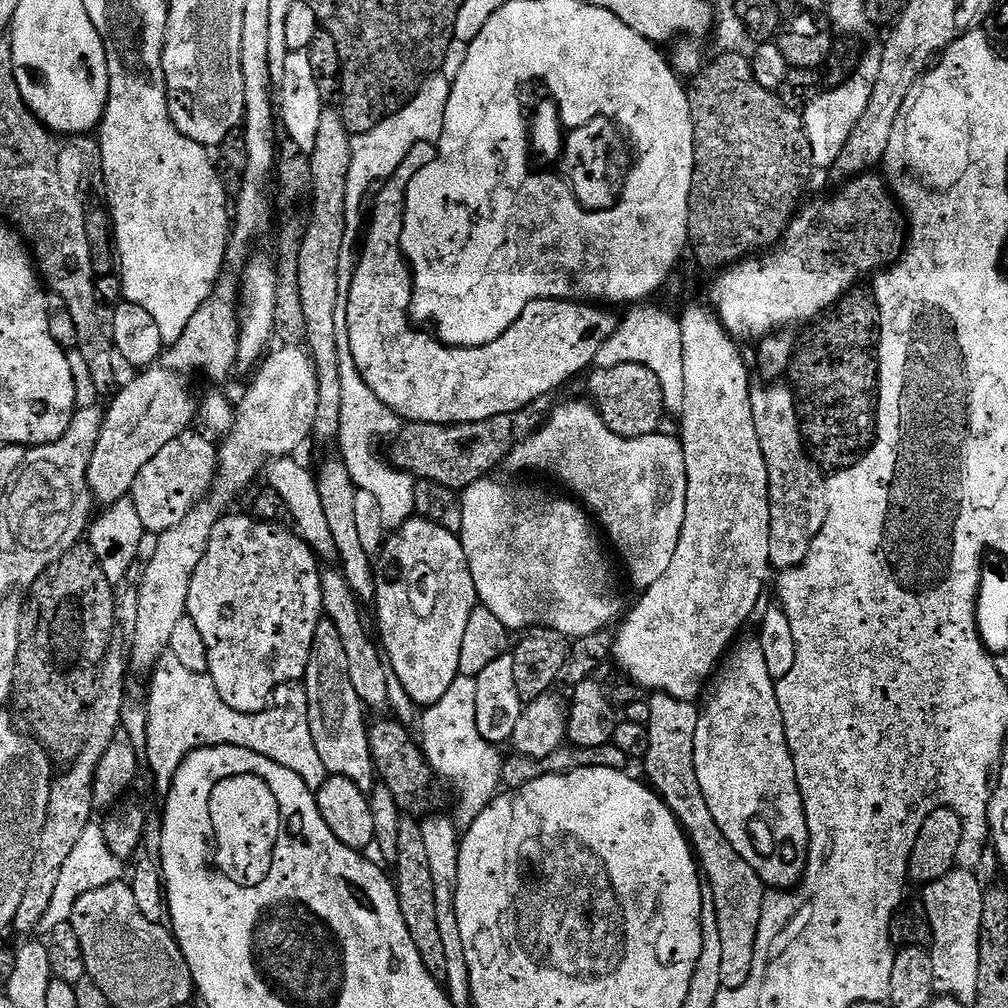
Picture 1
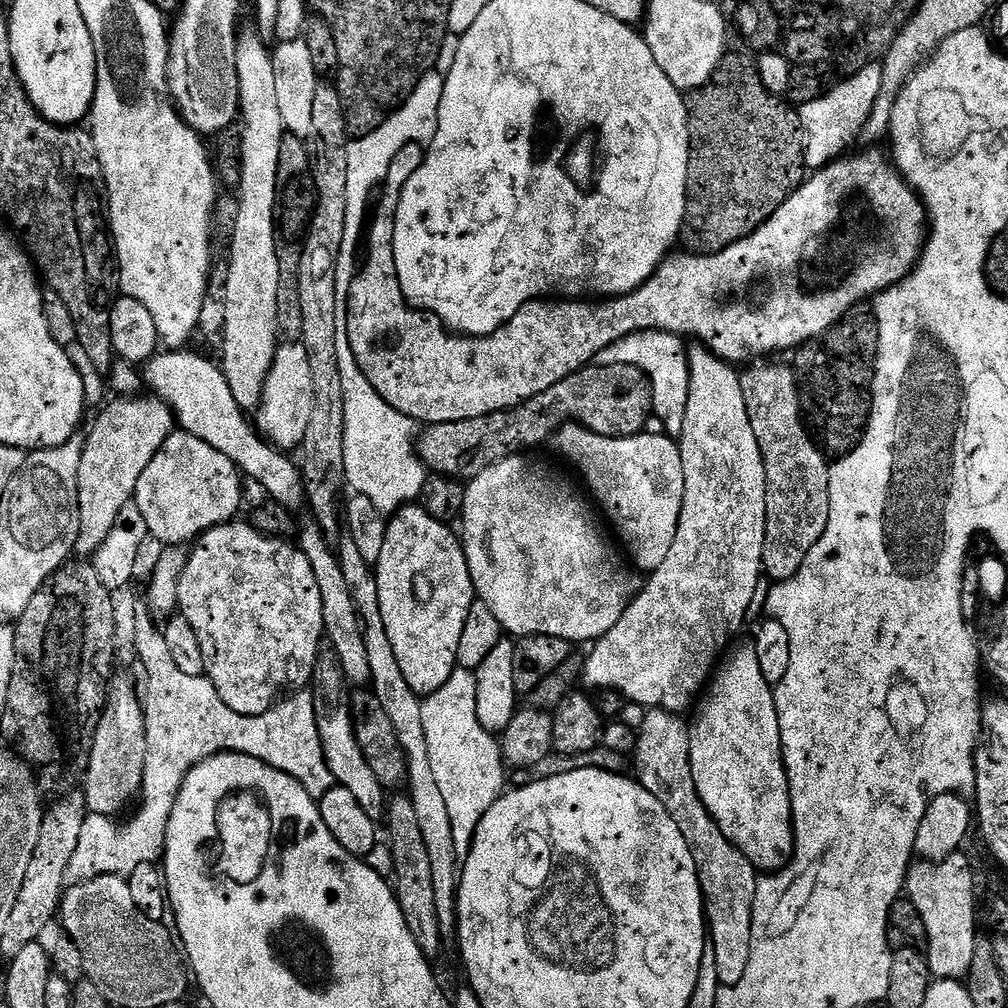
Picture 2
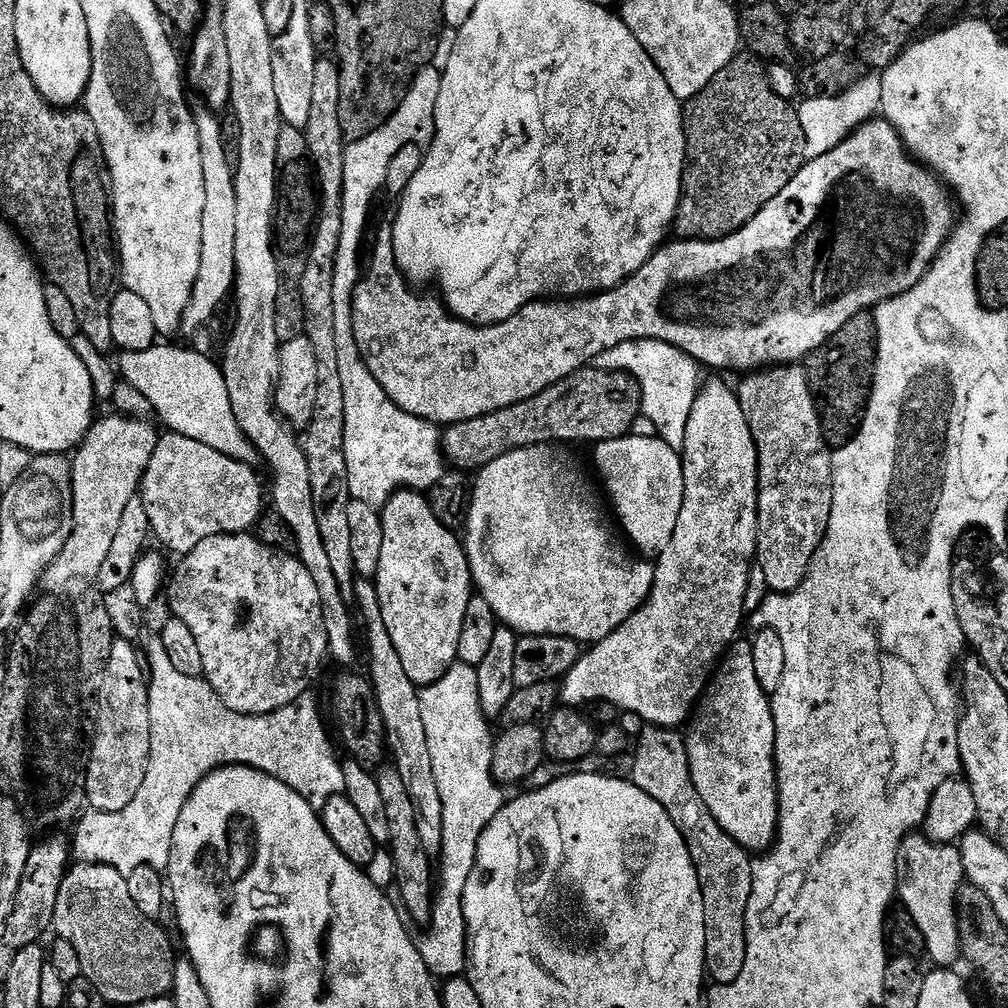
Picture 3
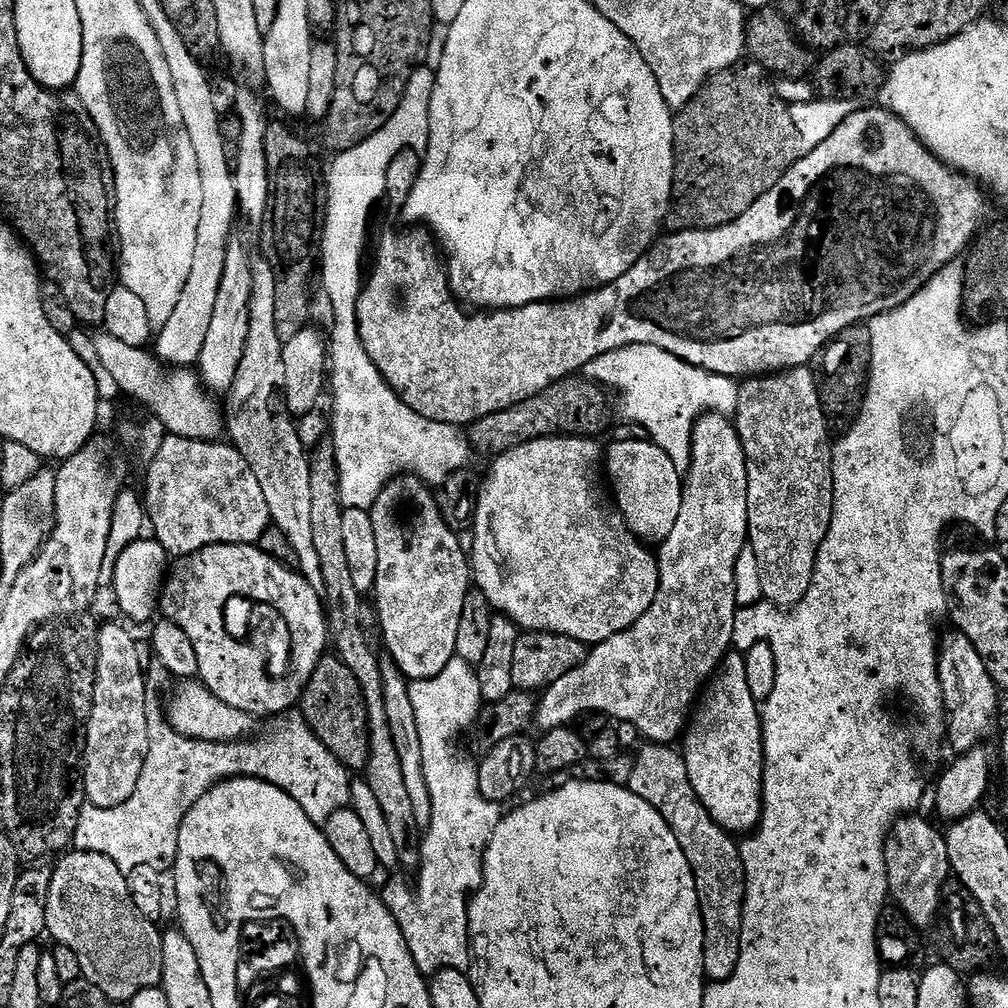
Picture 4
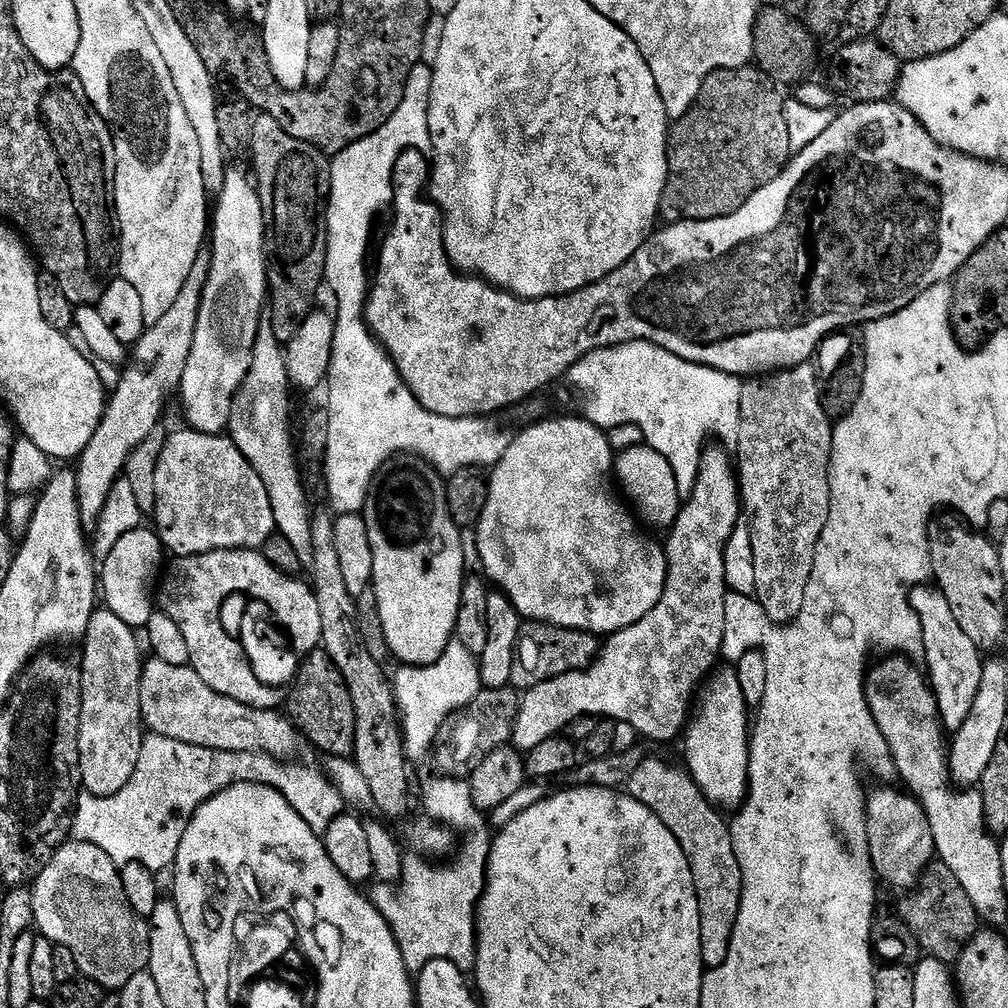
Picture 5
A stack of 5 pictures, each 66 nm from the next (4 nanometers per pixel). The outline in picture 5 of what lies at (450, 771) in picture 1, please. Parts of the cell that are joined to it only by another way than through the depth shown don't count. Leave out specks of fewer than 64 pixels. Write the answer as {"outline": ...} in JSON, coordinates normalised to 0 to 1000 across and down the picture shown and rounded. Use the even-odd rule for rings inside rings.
{"outline":[[[454,637],[445,639],[438,653],[435,653],[435,657],[427,661],[422,663],[401,661],[396,665],[398,667],[391,671],[391,686],[406,735],[418,734],[419,737],[428,739],[437,729],[438,722],[453,706],[463,702],[478,684],[473,652]],[[456,772],[437,773],[440,774],[427,775],[421,786],[421,802],[426,806],[422,807],[432,816],[456,827],[468,825],[468,829],[461,833],[459,830],[449,857],[436,861],[433,858],[436,856],[421,851],[402,852],[395,881],[375,875],[365,890],[393,927],[406,964],[416,966],[424,955],[442,951],[464,966],[472,958],[472,906],[484,877],[484,849],[488,846],[489,830],[480,822],[481,807],[468,795],[467,777],[463,773],[452,774]],[[396,881],[397,886],[394,885]]]}

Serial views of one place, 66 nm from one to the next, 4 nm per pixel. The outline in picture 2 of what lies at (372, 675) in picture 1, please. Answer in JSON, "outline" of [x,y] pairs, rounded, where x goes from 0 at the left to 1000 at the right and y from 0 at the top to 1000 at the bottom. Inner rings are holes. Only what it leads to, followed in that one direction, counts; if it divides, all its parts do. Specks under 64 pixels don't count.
{"outline":[[[307,518],[296,528],[296,543],[304,550],[308,558],[308,565],[312,565],[312,577],[315,577],[315,589],[319,589],[319,613],[324,638],[329,638],[328,646],[335,653],[341,671],[346,680],[365,681],[369,678],[367,652],[363,649],[363,633],[357,610],[351,601],[351,593],[347,593],[347,585],[343,581],[343,572],[339,570],[337,553],[332,547],[325,545],[326,533],[317,527],[317,521]]]}

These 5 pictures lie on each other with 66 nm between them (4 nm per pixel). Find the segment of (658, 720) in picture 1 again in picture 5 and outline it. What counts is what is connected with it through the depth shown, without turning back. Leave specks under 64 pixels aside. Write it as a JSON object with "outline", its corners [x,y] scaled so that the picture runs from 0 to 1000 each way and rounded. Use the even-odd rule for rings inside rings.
{"outline":[[[647,750],[636,753],[633,764],[629,764],[627,771],[623,773],[621,785],[624,790],[637,796],[673,831],[681,851],[685,855],[685,863],[688,867],[688,879],[692,887],[692,903],[696,915],[696,950],[699,961],[711,960],[720,954],[720,948],[724,946],[725,931],[728,927],[728,919],[732,915],[732,903],[736,899],[736,863],[732,859],[732,847],[728,847],[728,835],[724,817],[721,813],[717,813],[715,807],[694,786],[694,782],[687,775],[686,770],[678,761],[670,762],[659,754]]]}

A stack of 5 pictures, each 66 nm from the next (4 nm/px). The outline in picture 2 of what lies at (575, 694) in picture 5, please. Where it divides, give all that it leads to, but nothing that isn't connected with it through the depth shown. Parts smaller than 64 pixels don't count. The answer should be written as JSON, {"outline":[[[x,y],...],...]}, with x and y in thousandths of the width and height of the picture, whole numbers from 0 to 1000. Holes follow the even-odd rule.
{"outline":[[[690,343],[690,346],[688,344],[683,350],[683,370],[685,371],[685,387],[681,399],[681,415],[677,419],[677,427],[673,434],[675,449],[677,450],[679,493],[677,494],[677,510],[673,518],[673,530],[669,534],[669,542],[665,544],[665,550],[661,552],[661,558],[657,558],[655,564],[642,572],[641,578],[636,582],[635,590],[630,591],[625,597],[621,609],[617,609],[617,613],[613,613],[609,622],[586,640],[587,648],[581,651],[578,656],[577,672],[578,678],[584,679],[584,681],[582,680],[584,684],[603,684],[616,687],[620,695],[627,697],[628,694],[629,697],[636,698],[636,703],[656,702],[659,706],[670,706],[672,708],[682,707],[682,702],[687,697],[687,701],[691,697],[692,691],[699,686],[716,648],[727,638],[726,630],[737,621],[738,614],[741,613],[742,606],[745,605],[746,598],[750,595],[750,586],[753,585],[754,575],[756,576],[758,571],[760,502],[762,501],[760,462],[756,454],[756,446],[752,442],[752,435],[748,435],[748,423],[744,423],[744,411],[740,407],[740,395],[736,395],[734,369],[722,358],[709,353],[704,346]]]}

